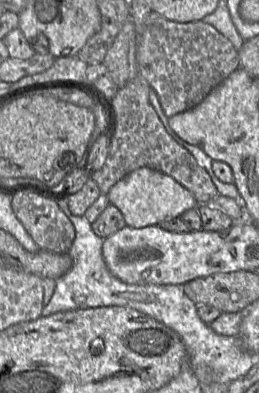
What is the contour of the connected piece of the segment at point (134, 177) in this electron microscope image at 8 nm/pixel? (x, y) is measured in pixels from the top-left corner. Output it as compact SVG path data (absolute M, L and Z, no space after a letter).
M149 167L138 168L119 180L107 193L111 204L124 216L127 226L144 228L180 217L185 211L198 207L193 194L171 176Z

